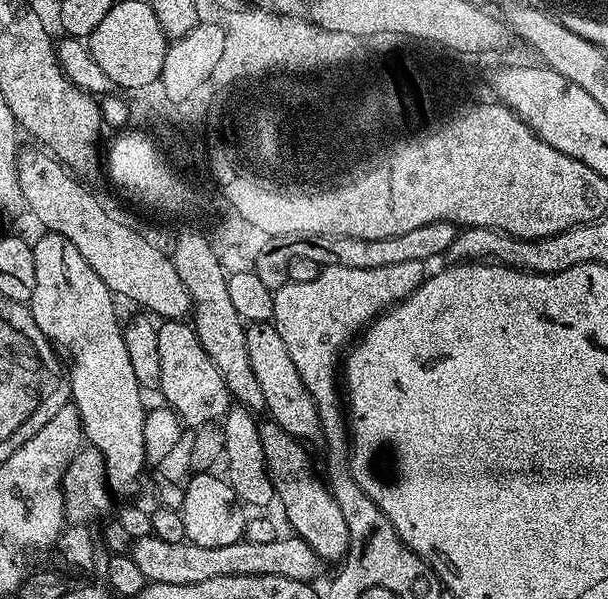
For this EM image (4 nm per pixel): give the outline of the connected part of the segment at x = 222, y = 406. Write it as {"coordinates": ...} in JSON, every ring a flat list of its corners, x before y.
{"coordinates":[[163,320,157,326,157,353,161,356,161,380,159,381,158,393,163,394,166,405,178,414,179,420,184,427,200,428,208,424,215,424,223,418,227,409,233,404,233,399,221,372,217,372,217,364,209,360,205,348,201,348,199,337,194,329,183,320]]}

